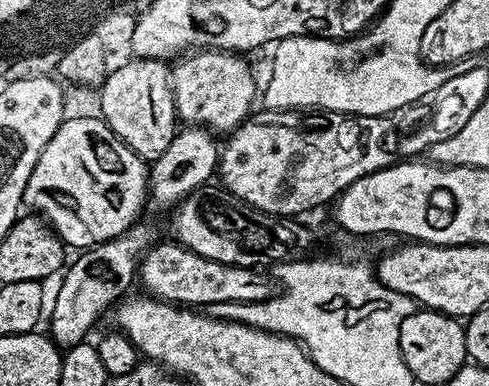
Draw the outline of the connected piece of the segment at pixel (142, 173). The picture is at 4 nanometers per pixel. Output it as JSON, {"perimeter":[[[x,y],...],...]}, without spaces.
{"perimeter":[[[71,117],[62,119],[59,130],[55,130],[55,134],[51,134],[51,140],[43,147],[42,153],[39,154],[38,161],[35,162],[35,168],[31,172],[30,180],[27,182],[24,207],[32,210],[36,215],[40,216],[42,220],[46,221],[50,228],[56,232],[57,237],[62,244],[68,246],[73,250],[84,250],[87,248],[94,248],[97,244],[102,244],[108,240],[113,240],[116,236],[122,236],[123,233],[132,228],[134,224],[138,223],[141,212],[141,207],[147,204],[147,197],[149,194],[149,168],[146,161],[139,158],[139,154],[132,152],[120,138],[115,135],[105,123],[102,118],[87,118],[87,117]]]}

